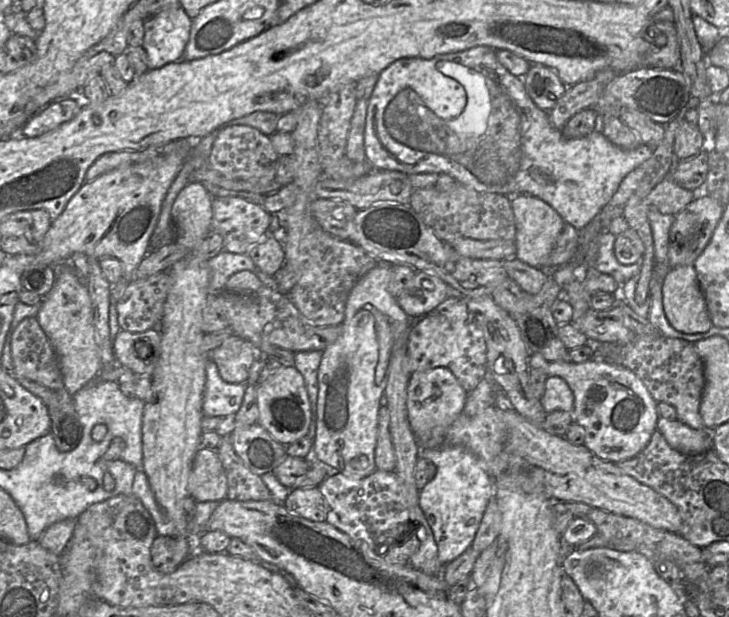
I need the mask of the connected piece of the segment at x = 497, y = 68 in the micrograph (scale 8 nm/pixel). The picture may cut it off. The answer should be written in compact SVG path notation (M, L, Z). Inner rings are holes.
M476 46L464 51L460 52L453 52L447 54L439 54L431 59L422 59L422 58L401 58L390 64L387 68L382 70L378 74L378 80L375 85L375 88L368 100L368 107L367 107L367 116L366 116L366 125L365 125L365 132L364 132L364 151L366 159L369 163L373 166L373 168L377 170L393 170L393 171L400 171L406 173L407 175L410 174L419 174L419 173L438 173L438 174L448 174L453 177L457 182L463 184L466 187L472 188L479 192L490 192L490 193L497 193L502 194L511 200L511 197L521 195L521 194L528 194L535 196L546 203L548 203L564 220L565 223L568 223L574 226L578 231L583 229L588 223L590 223L600 212L601 210L610 202L613 195L619 188L620 183L625 178L625 176L642 164L644 161L649 159L653 154L653 147L647 146L646 144L641 144L634 149L622 149L612 142L610 142L599 130L595 130L592 133L588 134L587 136L575 139L569 139L563 136L562 130L558 130L553 127L550 122L549 114L546 111L541 110L531 99L529 94L526 91L523 79L511 74L497 59L496 50L488 47L488 46Z

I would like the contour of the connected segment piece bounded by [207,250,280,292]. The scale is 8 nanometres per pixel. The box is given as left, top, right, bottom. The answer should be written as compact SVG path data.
M223 250L209 259L207 264L210 270L211 292L223 291L229 277L243 270L254 272L264 285L280 291L276 276L270 276L259 270L249 253L232 253Z

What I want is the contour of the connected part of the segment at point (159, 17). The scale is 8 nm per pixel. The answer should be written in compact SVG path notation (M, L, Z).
M182 6L160 11L144 20L142 47L147 54L149 70L183 60L192 20Z

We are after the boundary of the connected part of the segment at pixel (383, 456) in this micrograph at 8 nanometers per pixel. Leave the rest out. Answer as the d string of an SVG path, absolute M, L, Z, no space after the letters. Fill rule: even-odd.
M387 397L380 400L378 437L375 449L375 465L378 470L393 472L396 467L396 455L390 433L390 412Z

